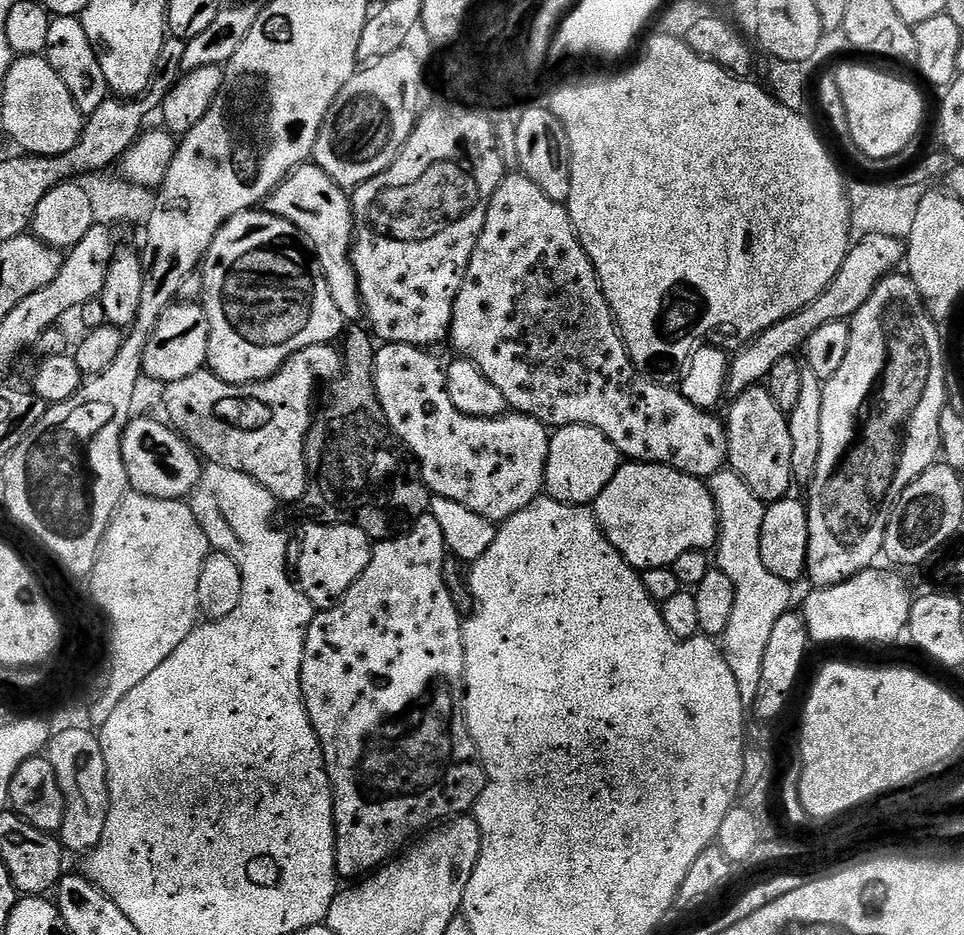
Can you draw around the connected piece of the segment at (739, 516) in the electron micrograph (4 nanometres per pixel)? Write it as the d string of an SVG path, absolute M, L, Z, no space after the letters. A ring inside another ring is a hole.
M721 470L714 473L707 481L709 491L716 504L716 518L720 523L720 533L716 536L714 545L714 564L719 572L726 574L734 586L734 610L730 614L730 622L726 622L726 630L722 637L722 651L730 671L734 674L734 682L738 682L738 694L745 706L756 704L758 682L762 682L762 658L766 658L766 642L770 642L770 634L774 630L774 622L782 618L793 607L792 588L789 581L778 578L766 570L766 562L762 562L762 522L766 507L763 500L751 492L743 479L731 470Z

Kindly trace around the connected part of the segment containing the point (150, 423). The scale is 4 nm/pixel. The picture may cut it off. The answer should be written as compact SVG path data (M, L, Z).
M129 419L120 439L122 462L133 492L163 500L181 500L191 495L202 471L202 460L179 432L156 420Z

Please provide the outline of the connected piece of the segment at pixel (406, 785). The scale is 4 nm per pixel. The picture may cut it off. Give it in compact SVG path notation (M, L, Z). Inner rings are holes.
M431 514L419 517L409 528L412 529L401 536L396 534L379 541L373 547L372 557L354 582L354 586L350 586L347 594L331 610L317 611L312 625L306 629L300 685L308 718L316 731L324 755L324 768L328 772L329 782L332 783L332 817L336 819L336 871L341 877L360 878L371 873L395 853L392 851L407 838L408 832L416 832L424 827L427 829L437 822L444 822L467 813L475 805L476 797L480 795L480 789L484 787L485 782L481 765L474 755L468 729L464 727L461 709L458 707L458 693L464 682L464 651L460 633L462 612L460 616L455 602L452 601L452 592L444 581L446 549L442 530L439 529L438 522L434 522Z

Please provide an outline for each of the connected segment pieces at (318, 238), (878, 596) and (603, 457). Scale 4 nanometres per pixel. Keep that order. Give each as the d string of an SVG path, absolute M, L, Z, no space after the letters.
M305 162L301 164L300 167L292 171L291 174L288 175L284 181L282 181L281 184L277 185L277 187L273 189L273 191L269 193L267 197L265 197L265 199L262 201L262 208L263 211L269 212L269 214L271 214L272 216L281 216L283 220L289 220L289 222L291 222L292 225L295 226L300 231L301 237L303 237L305 241L309 240L309 242L312 243L313 249L311 248L311 251L314 253L315 263L318 265L318 268L319 268L318 263L320 263L320 268L322 271L324 271L321 272L322 278L326 282L326 286L330 290L330 298L334 298L334 306L338 306L338 310L341 312L341 314L344 315L345 321L348 322L359 321L356 319L358 319L359 316L361 319L362 305L360 303L360 291L356 289L356 271L354 270L350 259L350 249L352 246L352 208L350 205L349 193L345 191L345 189L341 188L339 184L335 184L335 182L332 181L331 178L329 178L329 176L327 176L326 173L323 172L323 170L316 167L315 163Z
M870 567L854 574L849 580L829 588L813 587L812 593L804 600L802 615L808 627L808 639L820 644L892 644L901 635L905 635L908 626L908 615L912 609L914 592L896 572L887 572L880 567Z
M571 424L555 429L548 442L548 457L544 471L544 492L551 499L563 504L591 505L606 490L610 478L619 470L622 463L620 451L594 426Z

